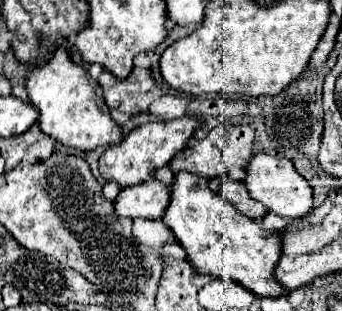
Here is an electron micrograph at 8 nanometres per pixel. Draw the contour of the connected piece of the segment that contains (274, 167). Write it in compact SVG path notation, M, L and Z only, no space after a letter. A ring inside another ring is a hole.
M265 152L255 154L247 164L247 190L251 198L261 202L267 210L281 218L295 218L295 214L307 214L313 204L313 190L309 182L295 170L293 162L279 156L269 156Z

